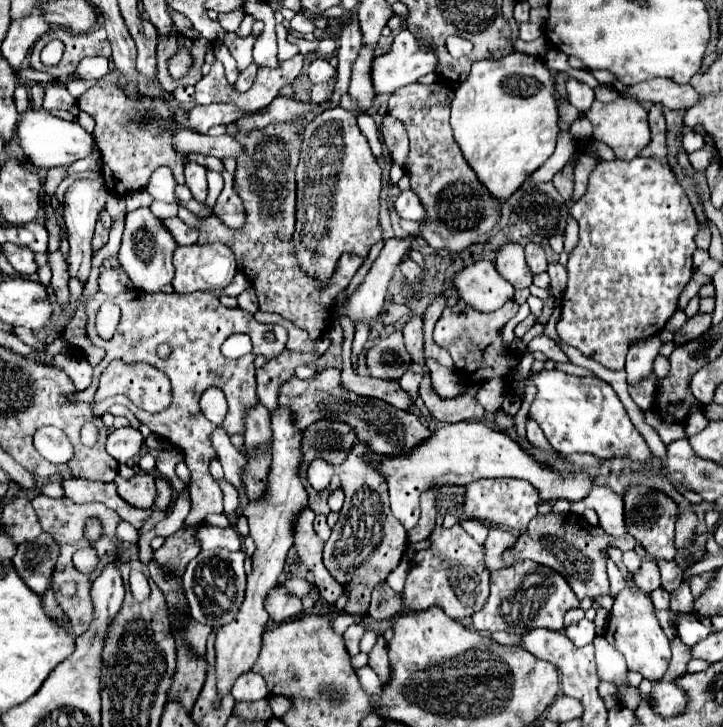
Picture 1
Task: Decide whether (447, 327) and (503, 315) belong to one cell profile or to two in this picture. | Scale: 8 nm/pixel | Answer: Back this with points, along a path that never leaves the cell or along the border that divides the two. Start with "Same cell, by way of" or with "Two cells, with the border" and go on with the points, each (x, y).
Same cell, by way of (475, 319)

